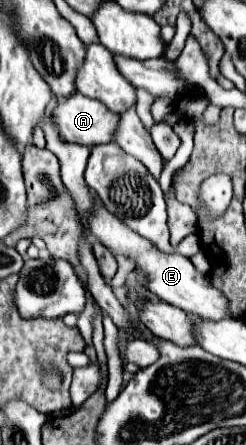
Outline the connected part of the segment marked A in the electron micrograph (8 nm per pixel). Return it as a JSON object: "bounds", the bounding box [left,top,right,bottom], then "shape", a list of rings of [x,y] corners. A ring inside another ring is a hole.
{"bounds":[50,93,118,147],"shape":[[[72,93],[56,103],[56,107],[50,111],[50,121],[64,141],[90,147],[112,141],[118,115],[96,99]]]}

